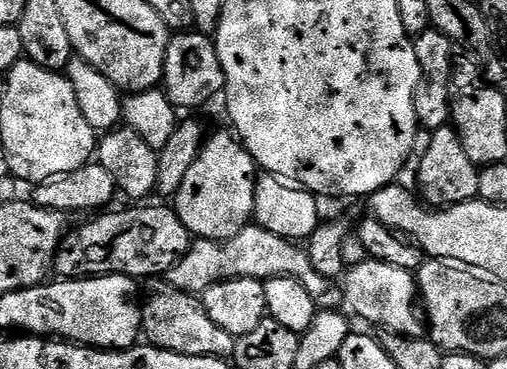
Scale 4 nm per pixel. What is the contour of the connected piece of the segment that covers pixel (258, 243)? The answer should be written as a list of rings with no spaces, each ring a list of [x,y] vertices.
[[[257,225],[245,227],[236,237],[231,239],[199,239],[190,244],[188,253],[172,265],[168,273],[168,281],[176,289],[186,291],[190,295],[201,296],[212,285],[221,283],[224,279],[260,279],[287,275],[304,285],[308,293],[312,293],[315,303],[322,309],[334,309],[343,302],[344,295],[332,285],[331,280],[321,275],[312,265],[310,252],[297,242],[276,237],[276,233],[268,233],[268,229]]]

